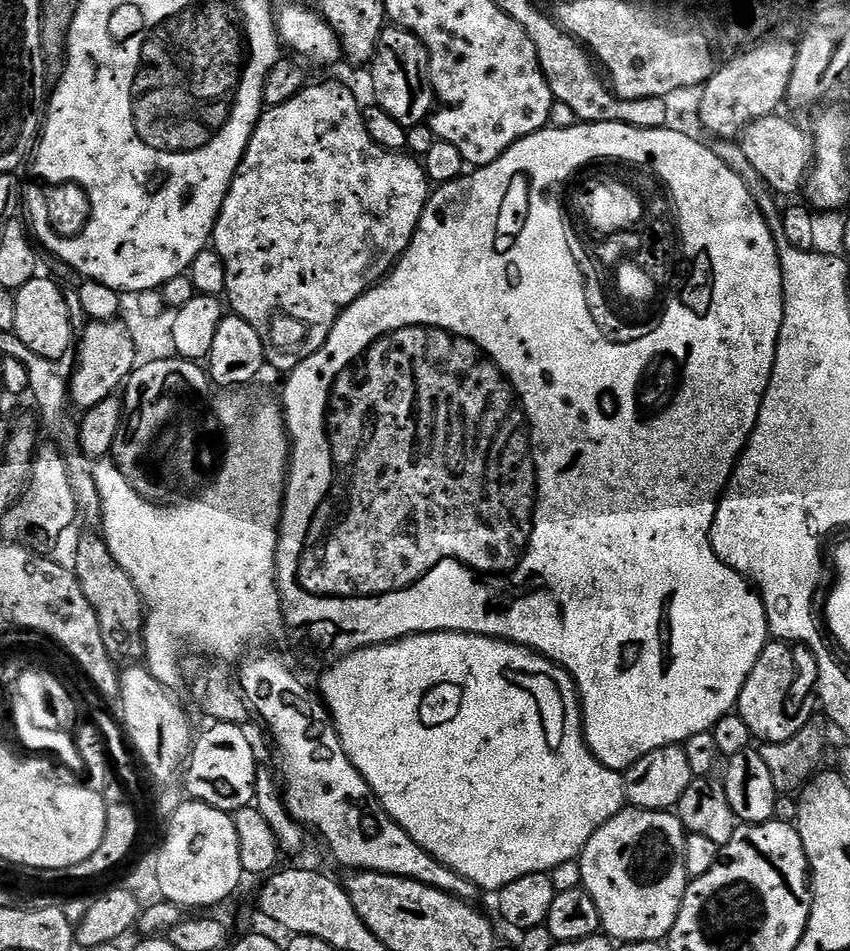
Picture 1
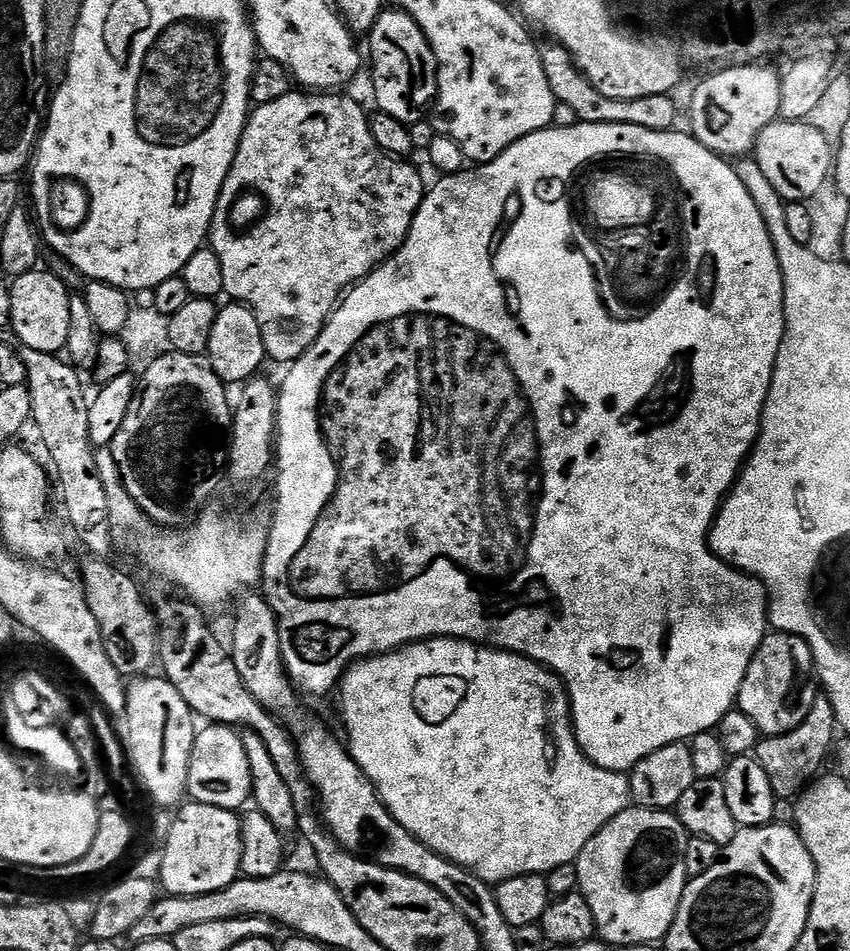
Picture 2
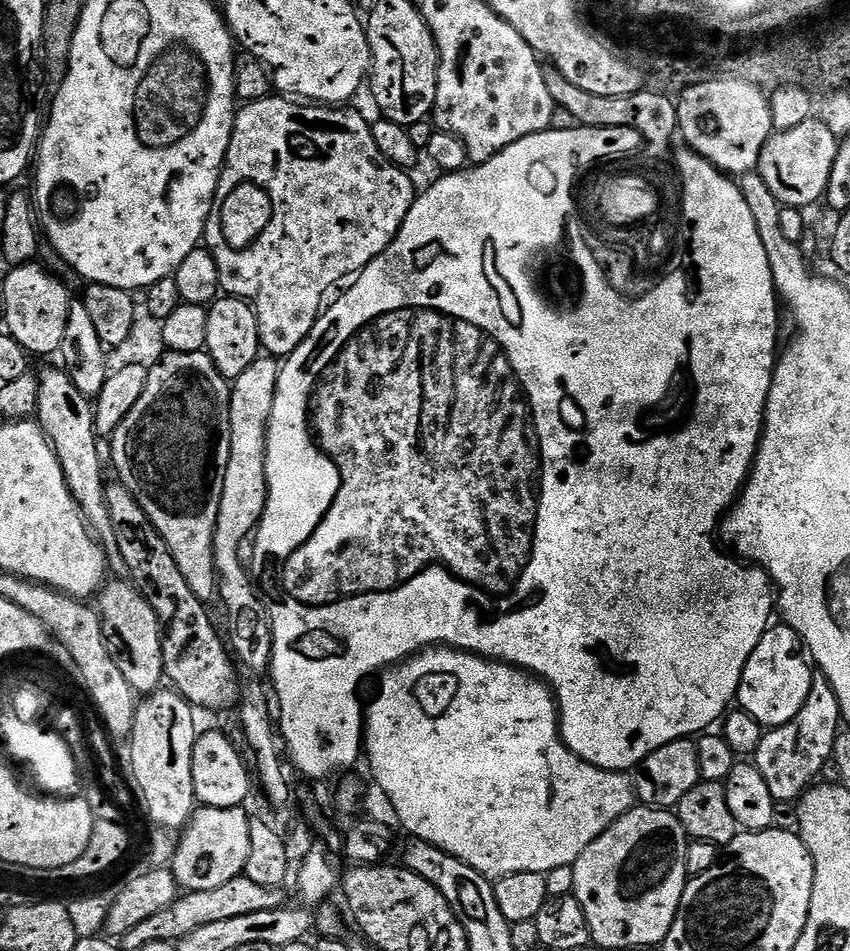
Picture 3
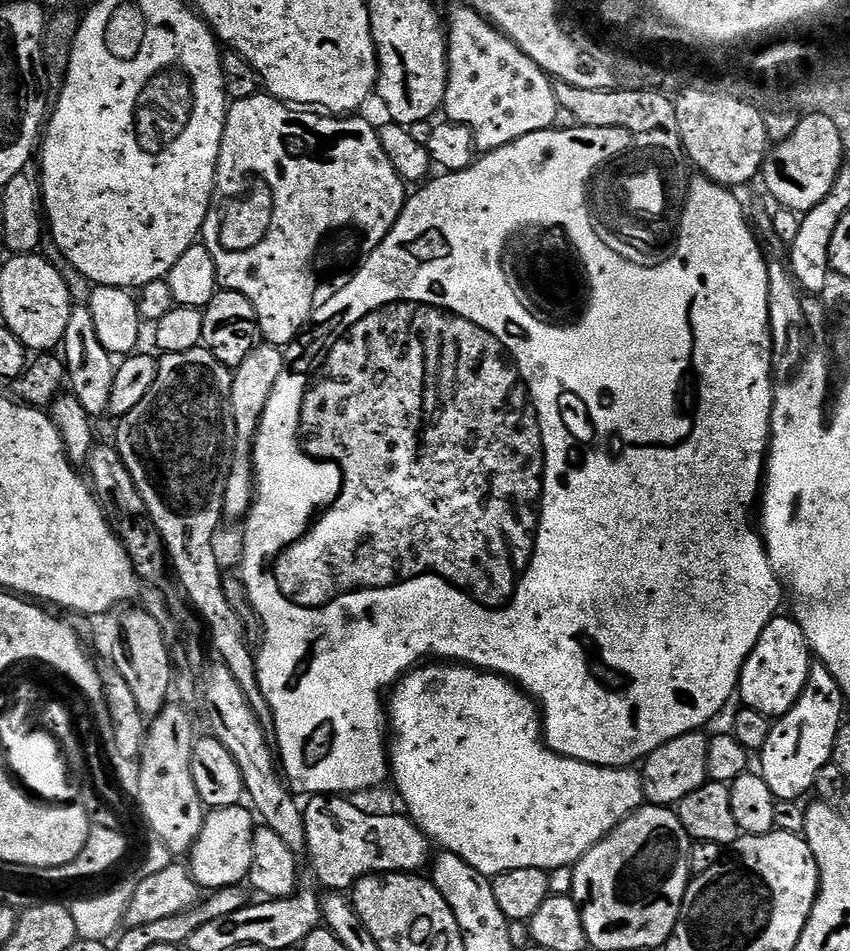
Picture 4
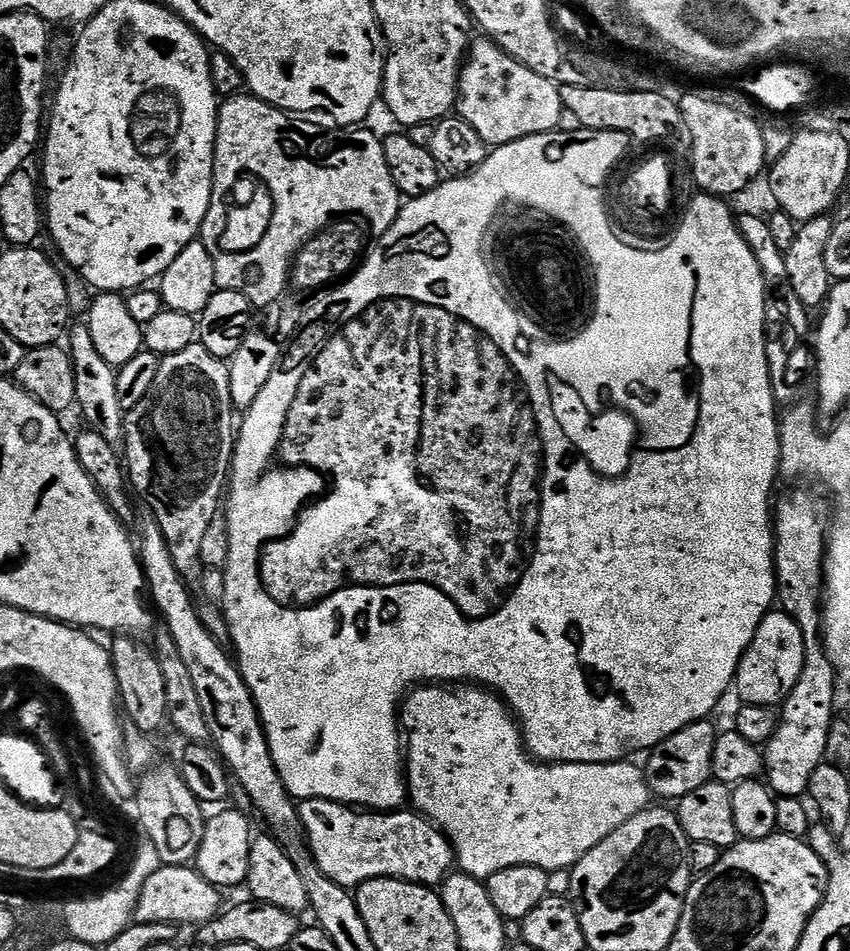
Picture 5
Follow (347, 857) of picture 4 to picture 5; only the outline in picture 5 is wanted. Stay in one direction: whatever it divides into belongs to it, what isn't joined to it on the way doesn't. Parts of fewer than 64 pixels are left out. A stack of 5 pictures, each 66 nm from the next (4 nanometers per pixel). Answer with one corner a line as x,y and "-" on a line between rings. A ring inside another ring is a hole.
306,800
299,805
302,828
304,832
308,831
306,840
315,863
334,883
349,890
355,889
366,880
378,878
409,880
411,884
425,886
440,886
448,879
453,871
453,841
427,816
416,810
408,811
357,810
333,800

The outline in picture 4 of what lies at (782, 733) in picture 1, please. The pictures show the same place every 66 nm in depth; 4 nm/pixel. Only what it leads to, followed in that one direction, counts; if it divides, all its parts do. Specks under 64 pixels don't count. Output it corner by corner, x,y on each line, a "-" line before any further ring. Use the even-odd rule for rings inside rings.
777,614
766,626
766,630
762,630
762,638
758,638
750,658
746,658
740,671
738,696
744,699
743,707
758,710
769,718
786,715
794,702
798,702
808,681
808,669
813,663
814,656
802,626
798,626
791,615

